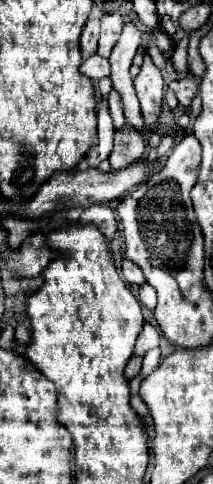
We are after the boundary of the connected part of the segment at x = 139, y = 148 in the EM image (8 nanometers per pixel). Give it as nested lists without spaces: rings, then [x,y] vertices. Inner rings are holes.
[[[122,127],[114,133],[114,151],[110,155],[110,165],[113,170],[121,170],[134,163],[144,153],[144,139],[142,135],[136,135],[130,127]]]

